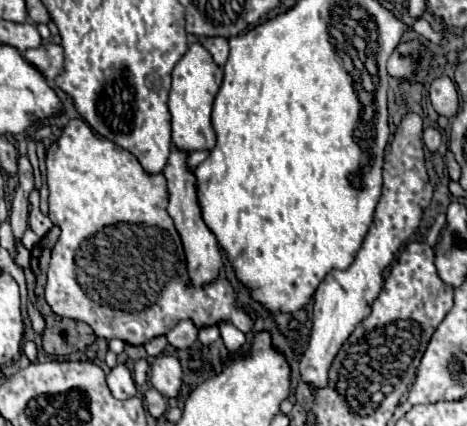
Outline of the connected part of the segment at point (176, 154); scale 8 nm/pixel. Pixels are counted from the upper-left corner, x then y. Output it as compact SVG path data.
M170 147L170 157L164 167L164 175L168 179L168 193L170 193L170 205L168 205L168 215L174 219L174 225L182 237L184 251L186 251L186 261L188 261L188 273L190 281L194 285L206 285L218 277L218 271L224 263L222 249L214 237L214 233L208 229L208 225L202 219L200 203L198 203L198 187L196 187L196 175L186 167L188 153L178 151L178 147Z

